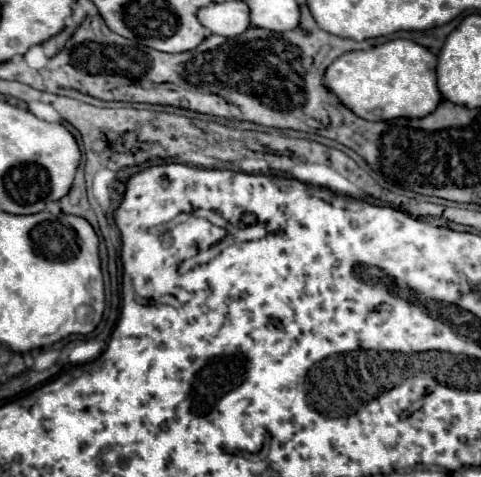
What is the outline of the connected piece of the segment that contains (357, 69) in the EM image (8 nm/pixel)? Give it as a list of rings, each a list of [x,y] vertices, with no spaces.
[[[394,39],[366,51],[340,55],[324,73],[326,87],[352,113],[366,121],[386,121],[396,117],[422,117],[442,101],[436,87],[436,57],[422,45],[408,39]]]

